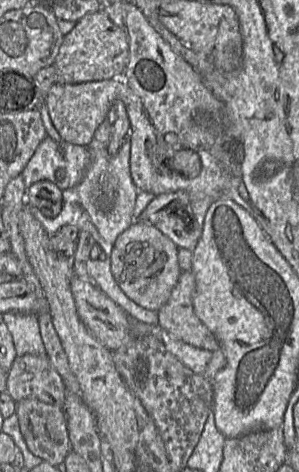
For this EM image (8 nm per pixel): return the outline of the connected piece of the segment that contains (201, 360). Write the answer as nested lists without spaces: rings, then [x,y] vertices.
[[[160,331],[166,349],[180,360],[186,367],[194,373],[204,374],[208,362],[212,358],[212,351],[194,347],[181,340],[173,338],[168,333]]]

